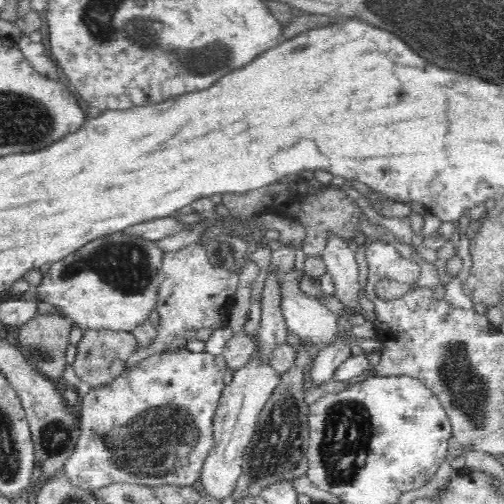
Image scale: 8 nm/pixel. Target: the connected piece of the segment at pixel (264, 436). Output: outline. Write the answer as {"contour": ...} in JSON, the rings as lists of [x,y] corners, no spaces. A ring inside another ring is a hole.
{"contour":[[[297,337],[293,338],[293,343],[296,348],[296,358],[294,364],[284,370],[280,374],[280,381],[278,386],[275,387],[274,394],[266,402],[259,415],[258,424],[255,426],[255,433],[252,442],[247,446],[244,462],[242,467],[242,474],[238,477],[235,489],[231,494],[236,503],[243,501],[246,497],[257,497],[261,494],[267,486],[272,483],[282,481],[292,481],[294,478],[300,478],[307,474],[307,450],[309,447],[309,407],[304,402],[304,374],[306,374],[306,366],[312,364],[315,356],[318,354],[319,348],[316,342],[311,340],[301,340]]]}

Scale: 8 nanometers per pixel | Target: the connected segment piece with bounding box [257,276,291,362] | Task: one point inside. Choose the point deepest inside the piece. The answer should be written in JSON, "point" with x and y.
{"point":[273,331]}

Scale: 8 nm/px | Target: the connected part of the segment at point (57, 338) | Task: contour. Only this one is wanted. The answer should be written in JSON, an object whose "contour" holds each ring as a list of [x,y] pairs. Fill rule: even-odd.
{"contour":[[[36,314],[32,320],[20,327],[20,352],[37,372],[54,381],[64,374],[67,365],[66,347],[69,345],[73,328],[73,322],[68,317],[60,314]]]}

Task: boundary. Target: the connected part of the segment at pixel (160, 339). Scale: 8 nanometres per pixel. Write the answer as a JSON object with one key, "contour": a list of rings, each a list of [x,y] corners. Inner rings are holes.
{"contour":[[[193,243],[176,251],[164,254],[162,269],[165,275],[164,283],[160,286],[155,307],[160,315],[157,334],[148,346],[138,347],[126,363],[127,368],[135,366],[142,359],[150,355],[160,354],[164,351],[177,351],[184,349],[192,340],[206,342],[212,334],[220,328],[229,325],[229,306],[232,296],[236,294],[239,286],[239,273],[232,270],[232,265],[214,265],[208,260],[205,248],[199,243]]]}

